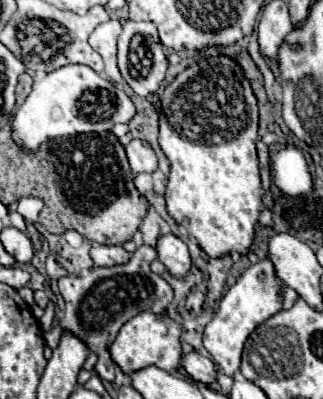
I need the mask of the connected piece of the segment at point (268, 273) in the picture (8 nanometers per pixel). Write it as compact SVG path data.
M265 258L257 264L253 264L221 298L219 308L213 316L213 320L207 324L203 332L203 346L211 354L213 362L219 366L219 370L227 376L235 376L241 366L241 352L243 344L249 338L249 334L267 318L277 314L281 310L279 300L279 284L275 280L273 264Z

